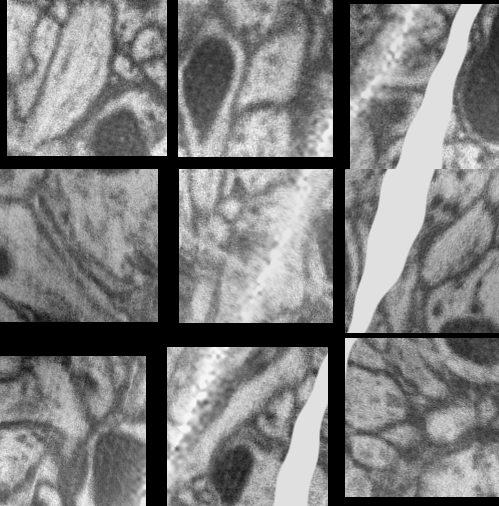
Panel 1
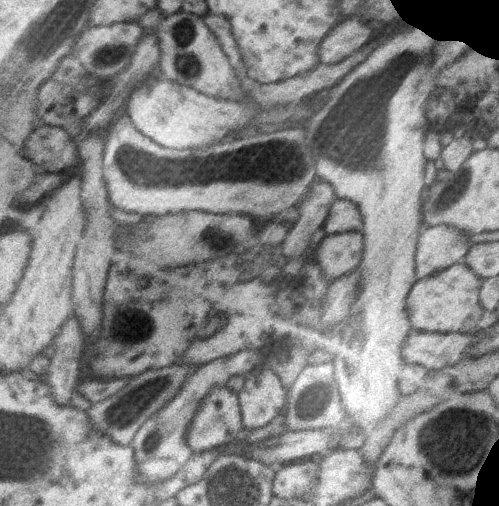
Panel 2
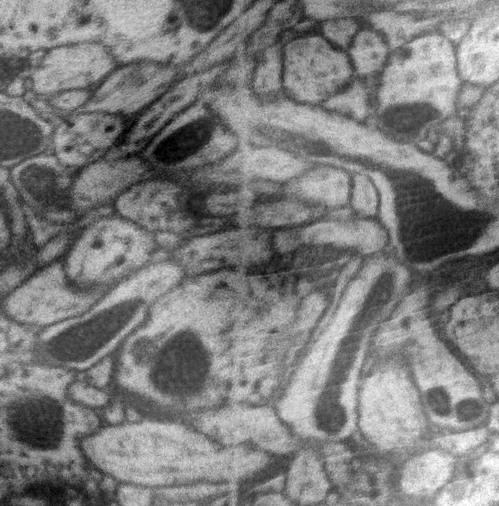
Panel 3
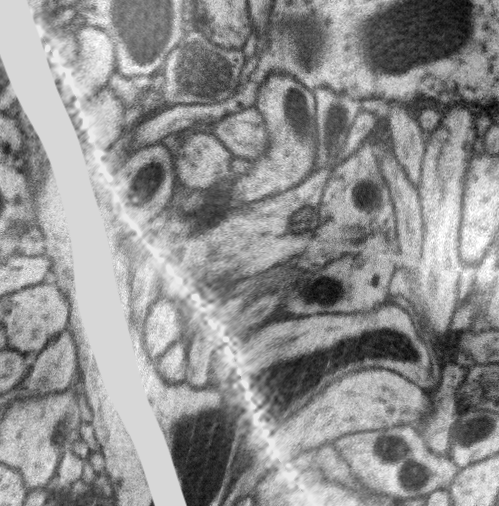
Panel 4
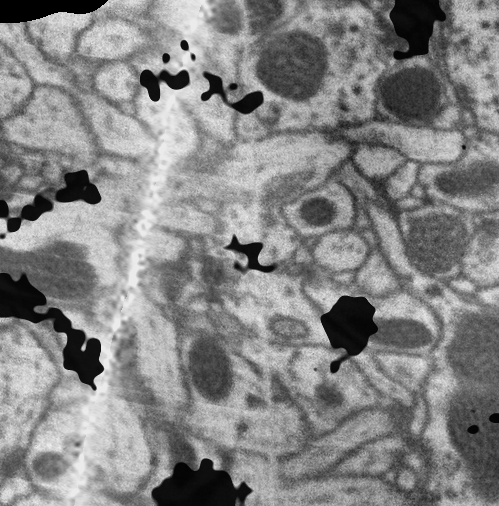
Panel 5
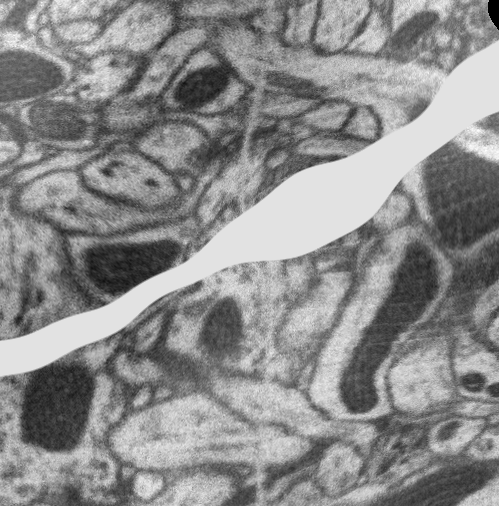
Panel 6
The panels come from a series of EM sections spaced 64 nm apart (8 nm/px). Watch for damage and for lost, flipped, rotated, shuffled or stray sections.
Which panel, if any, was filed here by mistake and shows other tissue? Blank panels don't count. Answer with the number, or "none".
none

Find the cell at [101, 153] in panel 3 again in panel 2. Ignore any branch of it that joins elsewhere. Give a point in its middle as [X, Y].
[299, 479]

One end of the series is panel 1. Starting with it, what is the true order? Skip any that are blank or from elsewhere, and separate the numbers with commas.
1, 3, 6, 2, 4, 5

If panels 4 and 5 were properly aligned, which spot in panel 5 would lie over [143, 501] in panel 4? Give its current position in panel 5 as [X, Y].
[11, 240]

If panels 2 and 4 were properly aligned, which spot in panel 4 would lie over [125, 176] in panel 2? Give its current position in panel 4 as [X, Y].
[407, 338]

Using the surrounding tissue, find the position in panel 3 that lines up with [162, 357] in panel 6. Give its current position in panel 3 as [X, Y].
[120, 388]

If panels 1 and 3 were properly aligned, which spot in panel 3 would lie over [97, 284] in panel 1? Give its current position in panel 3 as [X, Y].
[315, 332]

